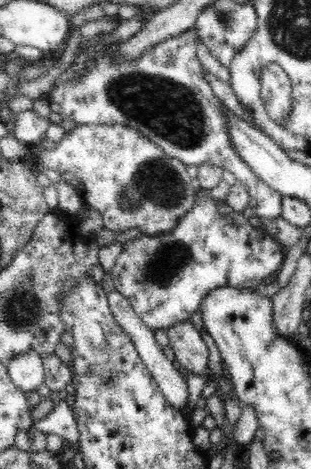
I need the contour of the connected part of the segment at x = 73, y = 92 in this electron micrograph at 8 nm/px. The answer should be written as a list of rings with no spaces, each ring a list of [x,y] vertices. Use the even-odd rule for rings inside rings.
[[[195,27],[190,28],[190,30],[186,30],[186,32],[182,32],[182,34],[178,34],[178,36],[167,38],[165,41],[159,42],[155,44],[150,50],[143,52],[135,61],[118,61],[116,59],[116,54],[118,54],[118,48],[120,48],[121,43],[118,41],[118,44],[112,44],[109,47],[102,47],[100,45],[100,36],[102,33],[93,36],[90,40],[85,42],[85,52],[86,52],[86,65],[84,68],[84,72],[82,74],[76,74],[72,76],[72,79],[66,80],[64,84],[59,84],[59,82],[55,82],[52,86],[52,90],[50,89],[48,101],[56,102],[62,110],[60,115],[63,119],[72,119],[76,125],[125,125],[130,129],[139,131],[145,138],[148,138],[154,144],[156,144],[165,154],[168,154],[171,158],[177,159],[181,161],[184,165],[194,165],[196,167],[201,166],[202,164],[210,164],[212,166],[219,167],[222,170],[228,170],[237,178],[237,182],[241,182],[249,191],[250,195],[249,206],[251,206],[253,210],[253,215],[258,216],[259,218],[268,218],[268,219],[276,219],[281,216],[281,200],[282,195],[276,192],[276,190],[272,190],[270,186],[268,186],[258,175],[251,171],[250,166],[240,158],[240,156],[236,153],[236,150],[233,150],[233,145],[231,141],[231,137],[228,129],[228,120],[227,116],[223,114],[223,106],[219,99],[214,95],[212,86],[208,83],[208,79],[204,77],[204,67],[198,59],[198,55],[196,54],[196,46],[200,41],[198,38],[198,33],[196,32]],[[95,56],[95,64],[92,66],[90,64],[90,60]]]

